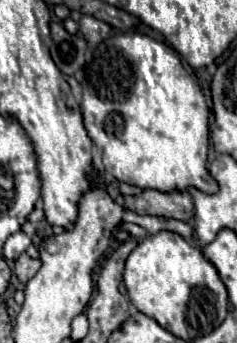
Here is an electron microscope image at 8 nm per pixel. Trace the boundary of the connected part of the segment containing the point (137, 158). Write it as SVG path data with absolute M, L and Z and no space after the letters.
M119 32L113 36L119 38L107 38L93 50L91 62L85 64L81 78L83 124L89 138L101 152L105 170L119 182L139 186L143 190L151 188L159 192L181 192L189 186L195 186L203 192L215 194L219 184L207 170L209 108L199 84L189 76L177 52L167 44L139 32Z

